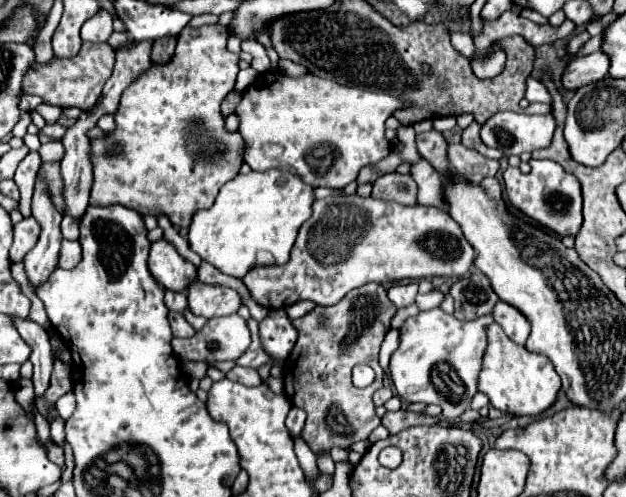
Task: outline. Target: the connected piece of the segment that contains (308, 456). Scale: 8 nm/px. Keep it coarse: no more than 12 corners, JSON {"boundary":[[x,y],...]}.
{"boundary":[[295,437],[295,453],[307,479],[315,479],[319,469],[315,453],[303,437]]}

